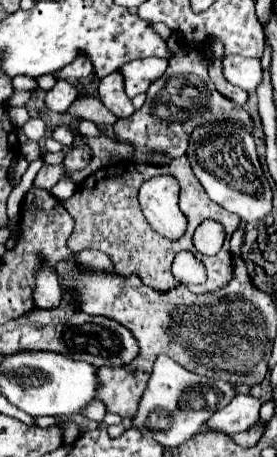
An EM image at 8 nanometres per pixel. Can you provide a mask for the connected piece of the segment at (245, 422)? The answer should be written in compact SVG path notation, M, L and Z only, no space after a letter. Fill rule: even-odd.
M237 394L225 408L217 410L215 416L211 416L205 430L221 430L233 436L235 432L247 430L257 422L259 408L261 408L259 398L249 394Z

